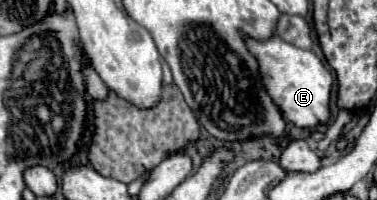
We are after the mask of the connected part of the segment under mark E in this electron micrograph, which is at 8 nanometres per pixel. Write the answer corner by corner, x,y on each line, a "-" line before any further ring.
273,36
265,42
247,40
247,48
259,60
263,84
267,84
267,92
271,92
271,98
275,100
275,104
279,104
285,120
293,122
297,128
309,130
331,120
329,102
335,78
331,70
325,68
323,62
311,50
295,48
279,36

